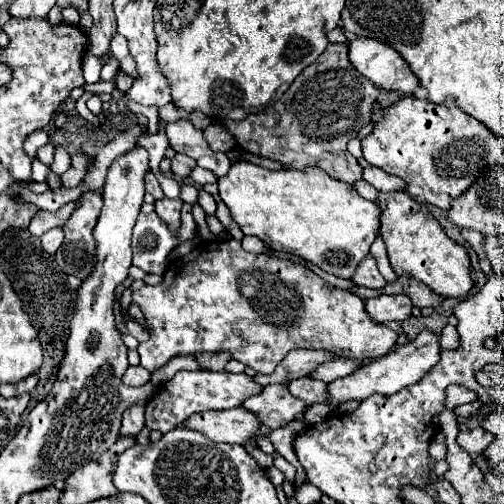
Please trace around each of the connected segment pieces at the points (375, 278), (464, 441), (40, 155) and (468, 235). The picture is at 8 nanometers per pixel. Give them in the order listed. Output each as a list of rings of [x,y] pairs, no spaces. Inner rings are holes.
[[[373,256],[365,258],[361,262],[361,266],[355,270],[355,276],[351,278],[355,284],[359,286],[367,286],[367,288],[383,288],[387,282],[383,280],[383,276],[377,270],[377,264],[373,260]]]
[[[473,428],[473,430],[461,432],[457,436],[457,442],[459,442],[461,448],[465,448],[471,454],[473,460],[477,460],[477,458],[485,458],[485,452],[487,452],[487,448],[491,444],[489,438],[491,438],[491,434],[487,430]]]
[[[47,142],[45,146],[41,146],[37,150],[37,160],[41,160],[45,166],[51,166],[53,164],[53,156],[55,156],[55,144],[53,142]]]
[[[461,230],[461,234],[473,246],[473,250],[479,254],[479,258],[487,258],[487,254],[485,254],[485,238],[481,234],[477,234],[475,230]]]

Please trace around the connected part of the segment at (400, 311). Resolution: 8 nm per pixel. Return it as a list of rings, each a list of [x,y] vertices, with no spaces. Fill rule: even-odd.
[[[383,294],[377,298],[365,300],[365,310],[375,324],[385,324],[389,320],[403,322],[411,316],[411,308],[413,304],[405,294],[399,294],[399,296]]]

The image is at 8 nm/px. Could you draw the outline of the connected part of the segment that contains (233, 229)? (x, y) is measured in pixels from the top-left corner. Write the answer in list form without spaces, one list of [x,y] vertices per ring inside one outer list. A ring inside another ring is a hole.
[[[222,201],[217,204],[215,216],[223,224],[226,230],[230,232],[233,238],[238,241],[242,240],[244,234],[239,226],[233,221],[227,206]]]

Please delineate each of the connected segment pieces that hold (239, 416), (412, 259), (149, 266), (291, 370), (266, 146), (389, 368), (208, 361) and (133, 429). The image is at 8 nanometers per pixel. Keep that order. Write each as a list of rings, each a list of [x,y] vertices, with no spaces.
[[[239,406],[233,410],[193,414],[181,426],[201,432],[207,438],[211,438],[213,442],[245,444],[257,430],[259,422],[253,412],[247,412],[245,408]]]
[[[381,192],[379,194],[379,208],[381,208],[381,238],[387,246],[391,268],[397,276],[413,276],[425,282],[441,296],[465,298],[471,288],[471,262],[467,250],[453,242],[441,228],[441,224],[433,218],[433,214],[417,204],[407,192]]]
[[[191,204],[183,206],[183,226],[181,234],[171,234],[165,222],[155,214],[139,214],[137,224],[133,228],[133,266],[149,274],[163,274],[167,268],[167,254],[179,246],[181,242],[189,240],[195,232],[195,220],[191,216]]]
[[[291,350],[277,366],[277,370],[271,376],[257,374],[255,382],[269,386],[269,384],[289,384],[295,378],[309,376],[313,370],[317,370],[321,364],[329,360],[337,360],[339,356],[329,350]]]
[[[327,44],[325,52],[295,78],[289,90],[273,106],[269,106],[261,114],[249,114],[243,120],[221,120],[221,126],[233,134],[233,138],[237,140],[237,146],[243,150],[277,160],[285,168],[303,170],[307,166],[319,166],[329,176],[343,180],[347,184],[353,184],[355,180],[361,178],[363,168],[347,152],[347,142],[355,138],[357,132],[371,120],[373,104],[377,96],[379,96],[379,90],[349,64],[347,44]]]
[[[421,332],[415,340],[407,342],[405,346],[397,346],[395,352],[385,354],[383,358],[371,360],[367,366],[355,370],[353,374],[339,378],[335,382],[327,384],[327,404],[329,406],[339,406],[343,402],[363,402],[365,398],[369,398],[371,394],[397,394],[401,388],[415,384],[417,380],[421,380],[421,376],[425,376],[425,372],[435,366],[439,360],[439,338],[431,332]]]
[[[217,352],[217,354],[195,354],[195,360],[201,368],[207,370],[223,370],[225,364],[231,360],[231,352]]]
[[[131,406],[129,410],[125,410],[125,414],[123,414],[123,426],[121,426],[121,436],[135,438],[141,432],[143,420],[145,420],[143,412],[145,412],[143,406]]]

